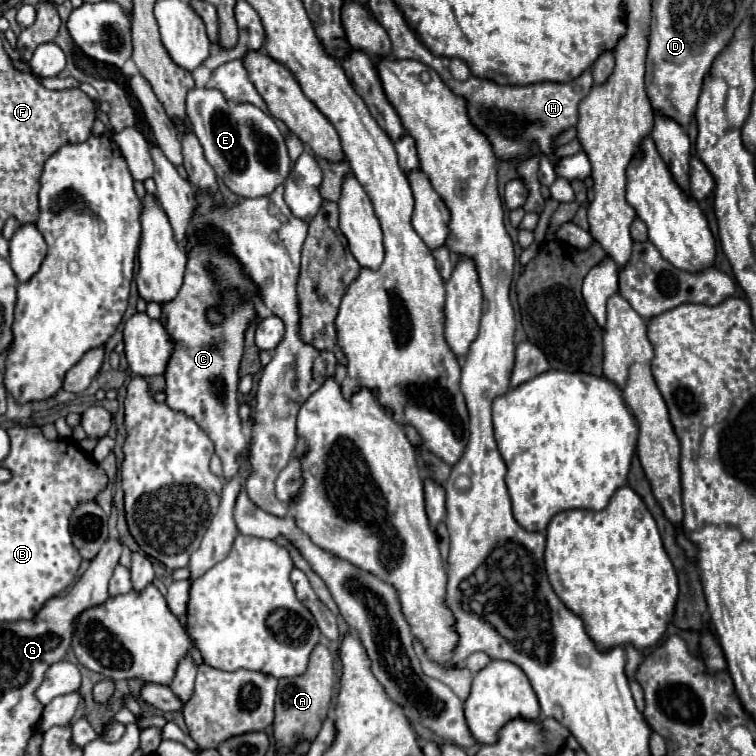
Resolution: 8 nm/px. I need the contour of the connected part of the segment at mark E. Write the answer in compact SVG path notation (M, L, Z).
M192 89L186 99L186 115L204 149L206 161L232 193L246 199L258 199L286 183L292 173L292 161L284 135L268 113L260 111L256 105L228 103L216 89Z

